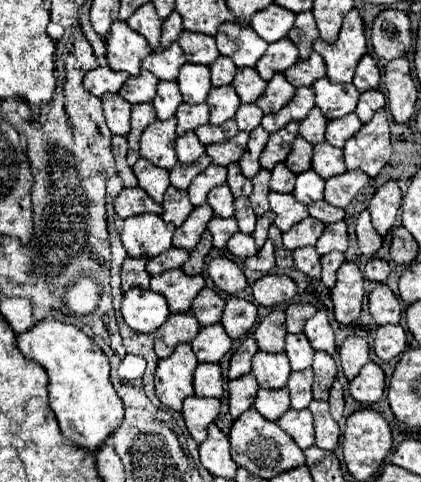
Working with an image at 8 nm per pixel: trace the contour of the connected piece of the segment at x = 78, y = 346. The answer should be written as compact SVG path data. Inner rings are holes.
M52 316L36 322L28 332L18 334L16 346L26 358L36 360L48 372L50 408L62 434L74 444L98 452L98 446L122 424L124 418L124 404L110 384L110 362L100 346L76 326L64 324Z

